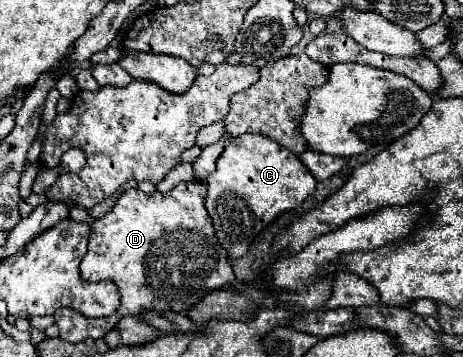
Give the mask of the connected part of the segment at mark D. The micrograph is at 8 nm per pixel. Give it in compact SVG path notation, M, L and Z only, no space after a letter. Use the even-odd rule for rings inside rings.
M201 180L179 182L167 194L143 194L131 188L111 212L91 224L93 236L81 260L81 276L85 280L115 280L121 292L121 306L105 318L87 318L69 307L57 310L55 324L63 340L103 338L123 316L141 314L143 310L185 312L209 290L235 280L227 252L217 244L211 218L205 210L205 192L207 186Z

